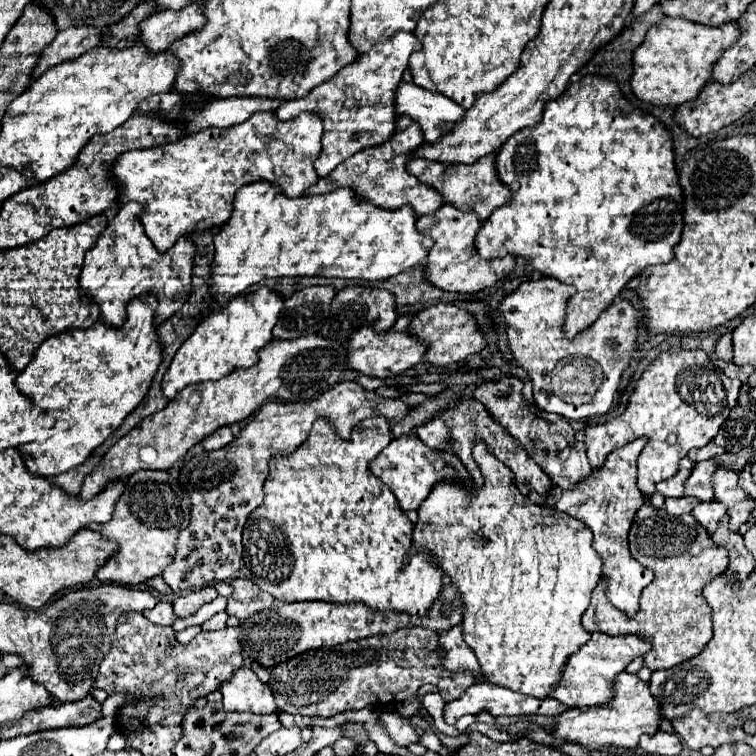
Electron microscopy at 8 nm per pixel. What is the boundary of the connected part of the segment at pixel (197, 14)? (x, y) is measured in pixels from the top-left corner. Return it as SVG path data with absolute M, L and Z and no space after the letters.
M191 3L181 11L159 11L145 19L139 29L139 41L147 41L151 49L169 49L179 37L185 37L193 31L199 31L207 23L203 13L203 3Z

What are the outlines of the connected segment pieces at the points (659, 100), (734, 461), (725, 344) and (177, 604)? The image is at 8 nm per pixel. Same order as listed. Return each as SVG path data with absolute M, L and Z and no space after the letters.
M665 17L655 23L645 41L633 53L633 93L647 103L677 107L683 101L693 101L699 97L705 83L713 75L713 67L727 47L739 39L739 25L735 21L723 23L719 27L701 25L687 21L683 17Z
M743 449L739 453L723 453L721 457L717 457L715 461L719 463L721 469L729 469L729 471L737 471L737 469L745 469L747 467L747 459L751 457L751 449Z
M731 333L723 335L723 337L717 341L717 347L715 347L715 357L717 357L717 359L725 359L725 361L731 361L731 359L733 359Z
M205 585L201 589L191 589L183 595L179 595L175 601L173 601L173 609L177 613L177 617L189 617L193 615L201 605L213 601L217 597L217 591L213 585Z

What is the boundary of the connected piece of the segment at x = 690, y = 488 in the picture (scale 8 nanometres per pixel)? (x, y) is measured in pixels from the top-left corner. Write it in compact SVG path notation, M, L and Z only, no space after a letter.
M713 459L707 461L699 461L693 471L691 477L685 481L685 495L689 497L697 497L699 501L711 501L713 493L711 493L711 473L717 469Z

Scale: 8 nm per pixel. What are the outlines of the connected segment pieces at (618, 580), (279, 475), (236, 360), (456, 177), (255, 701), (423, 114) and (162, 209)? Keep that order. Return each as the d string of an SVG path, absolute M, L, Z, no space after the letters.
M639 437L631 441L627 447L615 449L603 467L597 467L581 479L573 489L561 489L553 485L543 497L543 505L549 505L553 509L565 511L577 519L581 519L589 529L593 531L595 539L593 545L603 557L603 575L607 577L607 599L621 611L633 615L639 609L639 595L641 589L647 587L653 581L653 573L639 565L627 547L627 533L631 529L633 517L639 511L639 507L645 503L645 495L637 487L637 457L641 449L645 447L647 437Z
M319 417L313 423L313 429L307 437L307 441L303 445L299 445L293 453L289 455L273 455L269 461L269 477L265 481L263 493L265 493L265 501L261 507L257 507L245 523L243 529L243 561L245 567L251 571L253 581L259 585L259 589L271 593L275 599L285 601L285 603L295 603L295 601L329 601L329 603L353 603L353 601L361 601L373 609L395 609L395 611L403 611L403 613L411 613L411 615L423 615L427 613L431 601L437 597L441 585L443 585L443 569L439 569L439 565L435 565L435 557L433 555L411 555L411 547L413 547L413 523L405 517L405 513L399 509L395 495L391 493L391 489L387 489L387 485L383 481L379 481L371 471L369 471L369 461L373 461L387 445L391 443L391 429L385 423L383 427L357 427L351 435L351 439L341 439L339 433L335 433L335 427L331 425L329 419Z
M259 287L251 295L237 295L225 307L213 311L179 347L165 377L163 393L173 399L185 385L201 381L217 381L237 367L251 367L257 361L257 351L271 341L271 331L279 319L285 299L269 289Z
M497 153L485 155L479 161L475 161L473 165L437 163L437 161L425 159L425 157L411 157L407 169L409 169L409 173L415 173L415 177L419 177L419 181L437 189L443 195L445 203L451 203L463 211L475 209L479 213L481 221L485 221L493 213L493 209L505 205L511 199L511 189L499 179L499 173L495 169L495 157L497 157Z
M241 667L231 675L231 681L223 681L219 687L223 695L223 707L227 711L251 711L251 713L273 713L275 701L271 689L257 679L249 667Z
M405 81L395 93L395 103L399 115L411 115L419 121L427 143L439 141L465 117L465 111L453 99Z
M275 111L253 113L247 121L227 127L227 129L203 129L199 133L191 133L181 137L175 143L159 145L155 149L135 149L127 151L115 161L115 177L123 181L123 197L119 203L139 201L143 205L141 223L145 227L147 237L159 251L167 251L181 235L209 229L213 225L223 225L231 217L231 205L239 187L247 183L255 183L257 179L267 179L279 185L287 197L299 197L309 187L319 181L319 175L313 167L319 157L323 145L323 119L317 113L301 113L291 121L277 119Z

